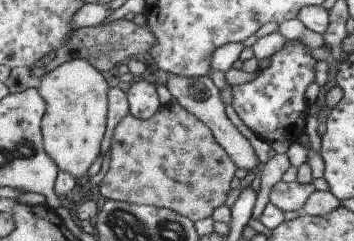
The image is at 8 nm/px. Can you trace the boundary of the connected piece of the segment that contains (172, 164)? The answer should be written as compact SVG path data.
M178 102L163 105L159 113L148 120L138 119L128 114L116 128L114 140L111 140L110 154L109 170L99 184L102 196L107 200L176 210L194 222L210 218L214 210L226 202L232 190L234 176L243 175L240 168L236 166L235 160L215 138L212 128Z

